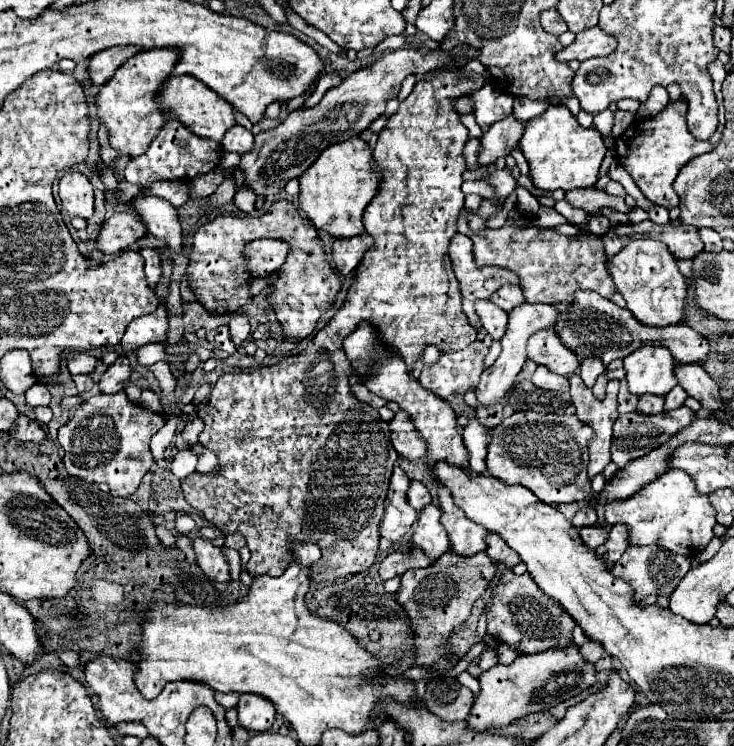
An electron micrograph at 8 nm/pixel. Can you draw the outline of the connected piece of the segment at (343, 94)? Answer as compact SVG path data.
M402 48L398 52L386 54L378 58L374 64L360 68L352 72L348 78L342 80L340 86L330 88L318 106L308 110L294 110L288 114L288 118L274 130L260 132L256 136L254 150L250 154L242 156L240 166L246 172L246 186L252 186L258 196L274 196L288 180L298 178L304 170L310 168L312 162L316 162L318 154L326 150L328 146L336 142L344 142L352 136L362 134L376 118L384 114L386 102L390 98L396 98L400 92L400 84L406 76L414 74L420 78L426 72L438 70L446 64L454 64L456 56L454 52L444 50L430 50L426 56L420 54L420 50L414 48Z

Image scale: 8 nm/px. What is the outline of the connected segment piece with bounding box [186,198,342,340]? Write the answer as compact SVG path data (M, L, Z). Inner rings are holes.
M286 198L274 202L260 218L242 220L238 216L216 216L214 220L202 224L196 230L192 248L188 252L189 265L196 262L196 266L188 266L186 269L188 281L193 282L190 288L210 316L232 314L250 304L254 298L250 294L254 276L248 270L244 250L246 244L258 238L278 238L290 246L286 262L276 270L278 278L272 282L272 290L266 294L266 300L274 308L284 336L288 340L302 340L314 332L320 316L336 302L342 284L326 258L324 242L320 240L318 230L308 218L300 216L296 206Z

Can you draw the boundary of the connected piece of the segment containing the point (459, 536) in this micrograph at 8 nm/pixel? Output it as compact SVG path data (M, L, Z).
M436 480L436 486L438 486L438 498L440 498L440 510L442 510L440 524L448 532L452 552L458 552L462 556L474 556L486 550L486 542L484 542L486 530L480 524L466 518L466 514L452 502L448 488L444 488L438 480Z

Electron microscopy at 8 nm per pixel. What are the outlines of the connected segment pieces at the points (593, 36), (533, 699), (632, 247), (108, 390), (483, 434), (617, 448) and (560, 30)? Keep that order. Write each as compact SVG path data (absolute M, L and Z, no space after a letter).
M594 26L590 30L584 30L582 34L576 34L576 40L558 52L560 62L570 62L570 60L588 60L596 56L608 56L616 50L616 38L614 34L602 32L600 26Z
M576 644L556 646L538 654L520 654L512 664L496 664L480 674L480 694L468 716L468 724L474 730L504 728L512 720L524 718L532 712L542 712L558 702L578 696L592 684L596 684L596 668L580 656Z
M634 240L622 252L608 260L608 270L614 278L618 292L626 300L626 308L646 326L672 326L682 324L686 316L688 286L680 274L676 260L668 248L658 240Z
M126 356L118 358L112 366L108 366L108 370L102 374L102 378L98 382L102 394L116 394L116 392L124 390L128 384L130 372L132 372L132 368L128 364L128 358Z
M470 420L462 430L462 438L470 454L470 472L486 474L486 442L490 440L490 434L478 420Z
M680 406L676 410L670 412L662 412L656 416L644 416L644 414L620 414L618 420L614 422L614 434L612 434L612 448L610 448L610 456L612 462L618 468L624 468L628 462L646 456L648 452L652 452L654 448L662 446L664 442L668 442L672 436L676 436L682 428L690 426L694 420L694 412L686 406Z
M550 8L550 10L542 12L540 22L542 22L542 28L544 28L548 34L554 34L554 36L560 36L560 34L564 34L564 32L568 30L568 28L566 28L566 22L562 20L562 16L558 14L556 8Z

